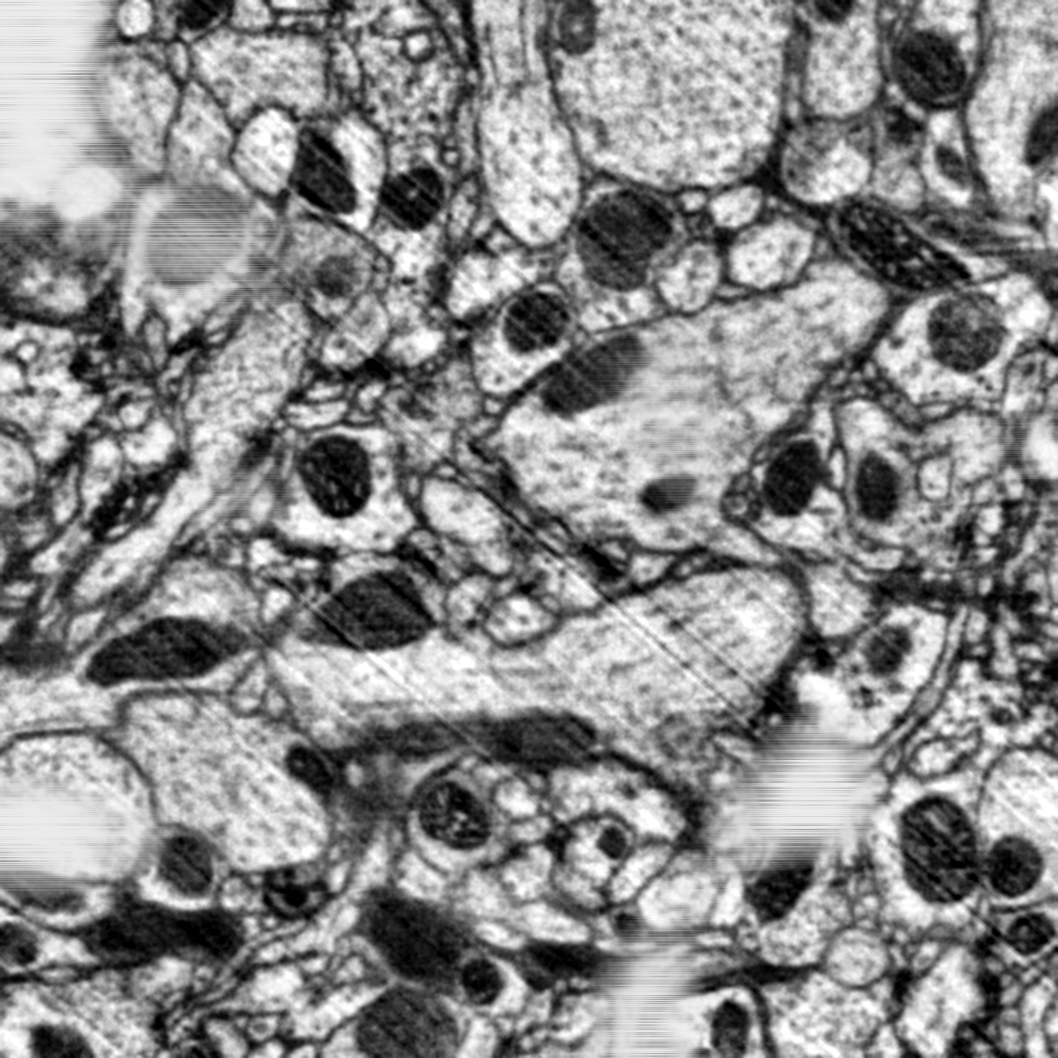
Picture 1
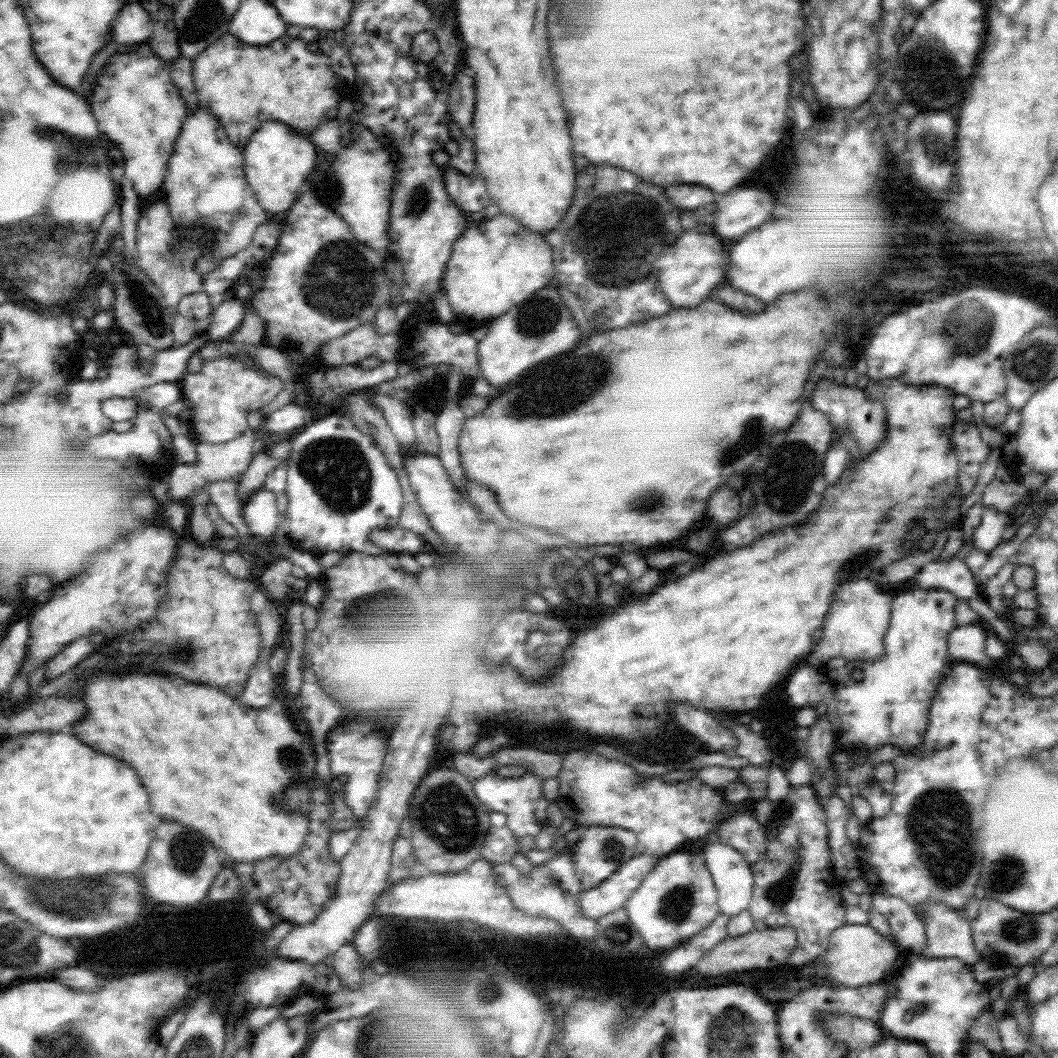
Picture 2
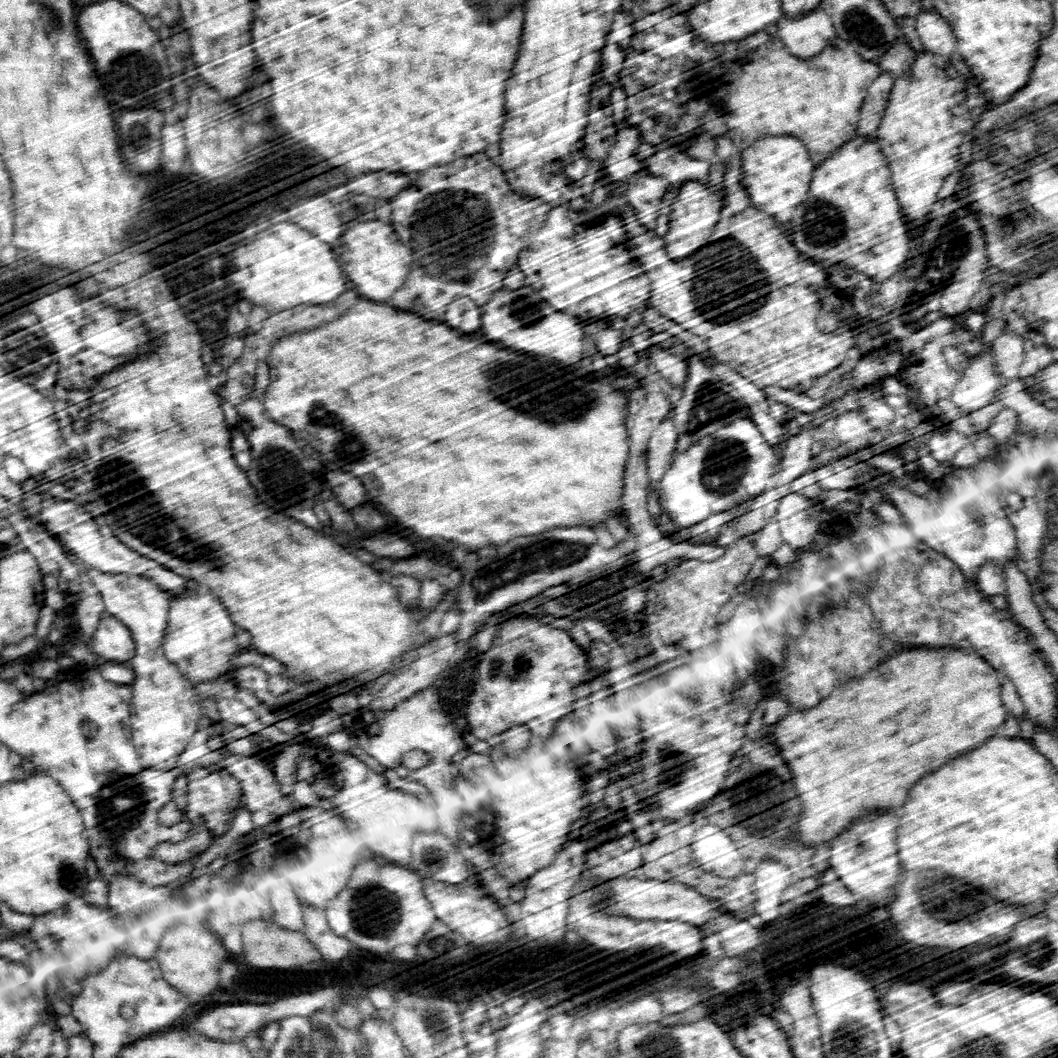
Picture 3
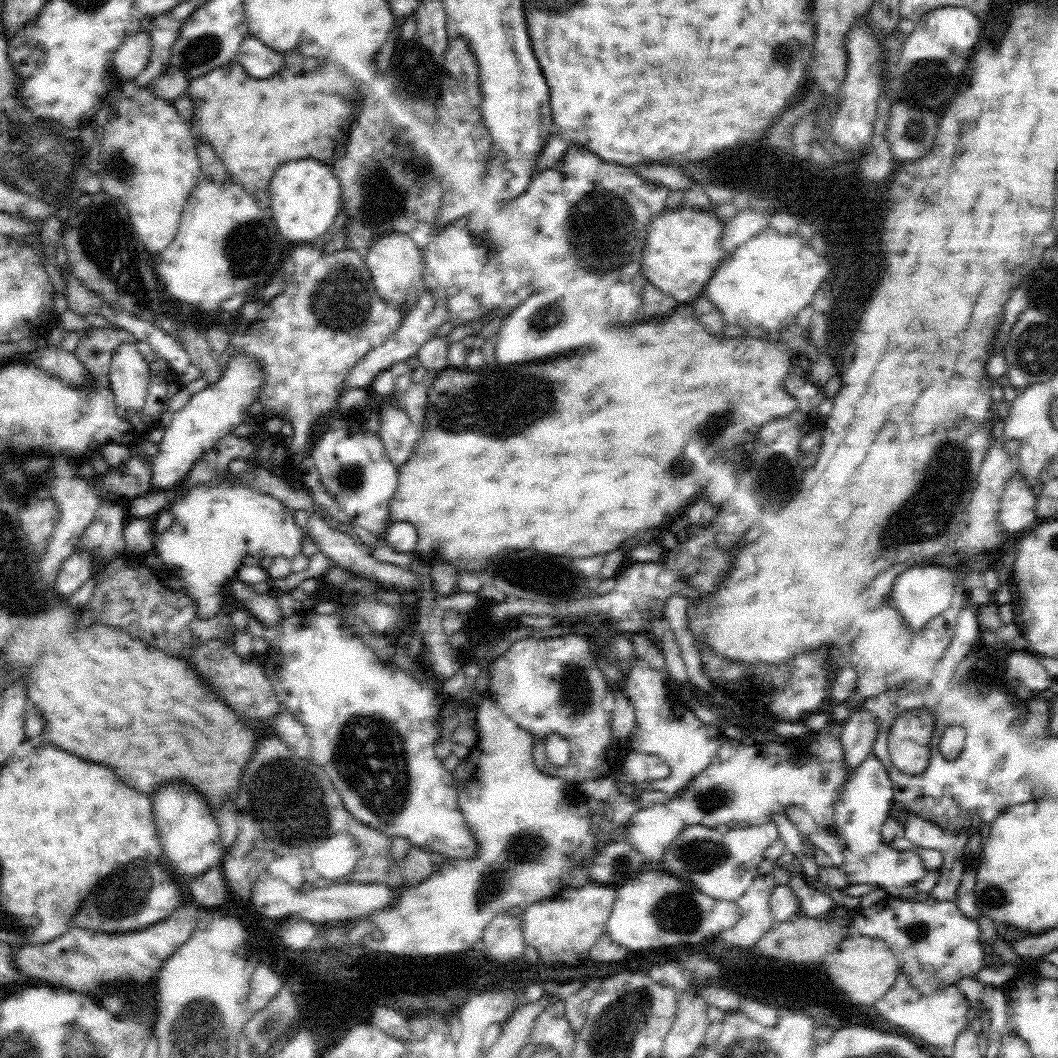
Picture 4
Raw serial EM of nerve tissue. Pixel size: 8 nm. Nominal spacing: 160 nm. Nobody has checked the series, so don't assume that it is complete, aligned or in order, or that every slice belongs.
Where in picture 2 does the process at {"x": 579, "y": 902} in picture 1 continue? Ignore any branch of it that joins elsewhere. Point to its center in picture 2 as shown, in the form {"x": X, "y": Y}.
{"x": 601, "y": 852}

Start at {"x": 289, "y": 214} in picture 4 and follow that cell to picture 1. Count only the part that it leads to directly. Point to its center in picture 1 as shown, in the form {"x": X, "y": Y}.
{"x": 267, "y": 152}

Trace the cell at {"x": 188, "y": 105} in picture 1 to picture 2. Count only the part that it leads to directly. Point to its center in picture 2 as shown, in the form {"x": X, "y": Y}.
{"x": 205, "y": 185}

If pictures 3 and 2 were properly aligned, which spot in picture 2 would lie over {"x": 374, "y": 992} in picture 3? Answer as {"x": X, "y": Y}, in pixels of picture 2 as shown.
{"x": 675, "y": 988}

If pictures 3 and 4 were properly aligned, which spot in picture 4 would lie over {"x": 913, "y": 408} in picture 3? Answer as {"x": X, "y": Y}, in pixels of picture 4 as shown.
{"x": 157, "y": 418}

